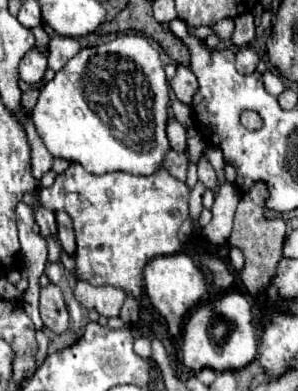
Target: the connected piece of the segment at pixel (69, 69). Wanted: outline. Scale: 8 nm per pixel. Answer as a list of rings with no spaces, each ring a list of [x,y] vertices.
[[[119,35],[97,47],[83,47],[51,81],[45,81],[31,111],[41,141],[53,157],[81,163],[93,175],[125,171],[131,175],[151,175],[163,167],[169,141],[165,135],[169,119],[169,85],[159,53],[143,35]]]

